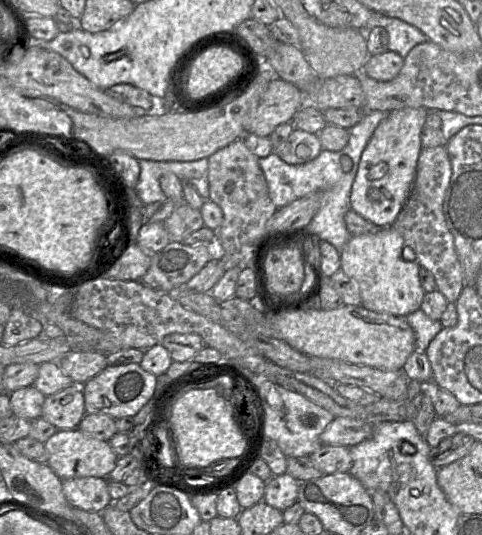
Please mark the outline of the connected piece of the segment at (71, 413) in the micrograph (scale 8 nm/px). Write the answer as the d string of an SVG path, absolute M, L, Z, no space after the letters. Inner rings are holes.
M73 384L63 390L47 395L41 417L62 429L77 429L86 414L82 389Z

